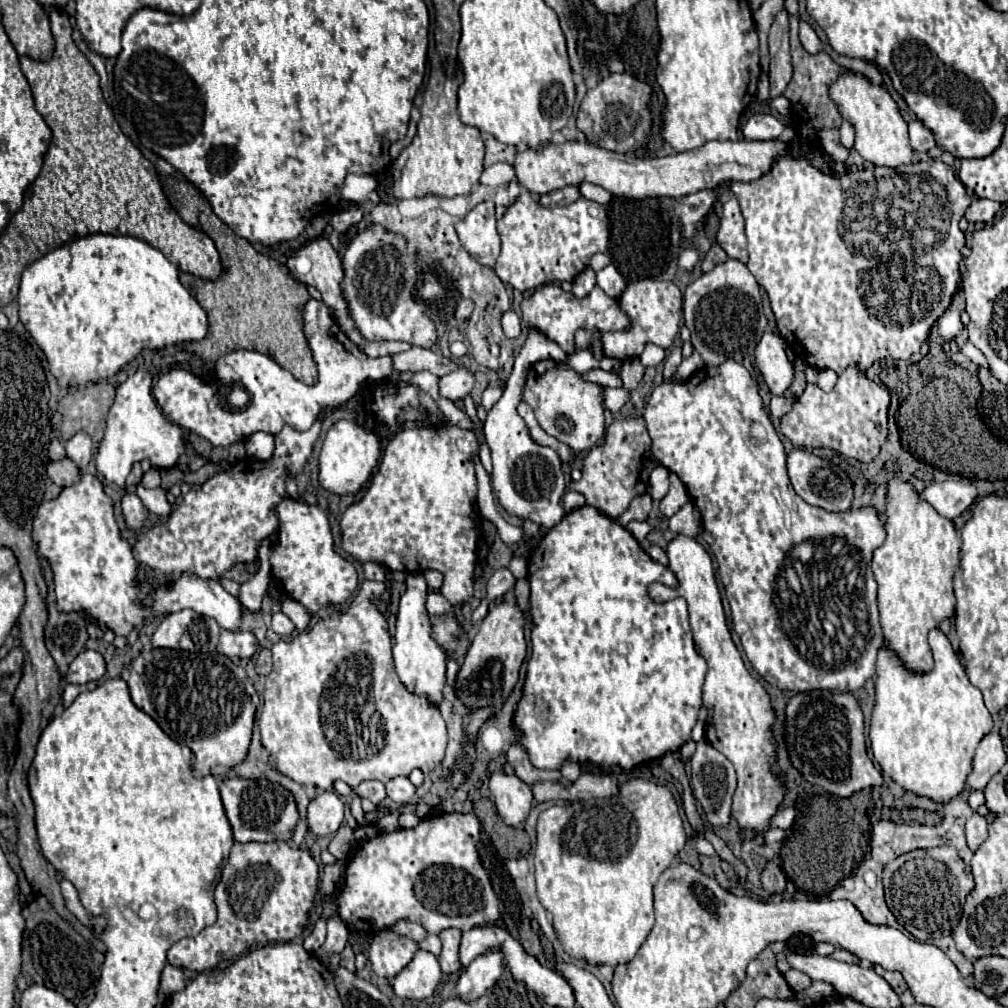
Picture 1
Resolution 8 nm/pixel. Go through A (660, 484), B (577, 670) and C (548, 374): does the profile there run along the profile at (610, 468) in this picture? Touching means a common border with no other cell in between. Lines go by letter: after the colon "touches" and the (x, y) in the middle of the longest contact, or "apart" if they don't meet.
A: touches (649, 477)
B: touches (601, 511)
C: touches (597, 443)

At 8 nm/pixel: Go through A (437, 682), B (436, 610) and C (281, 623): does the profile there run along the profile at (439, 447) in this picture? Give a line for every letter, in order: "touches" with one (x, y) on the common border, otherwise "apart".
A: touches (414, 570)
B: touches (446, 599)
C: apart

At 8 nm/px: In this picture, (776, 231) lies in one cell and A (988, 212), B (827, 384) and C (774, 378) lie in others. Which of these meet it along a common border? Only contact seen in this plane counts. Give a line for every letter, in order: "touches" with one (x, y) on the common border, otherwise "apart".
A: touches (968, 206)
B: touches (831, 370)
C: touches (783, 339)

